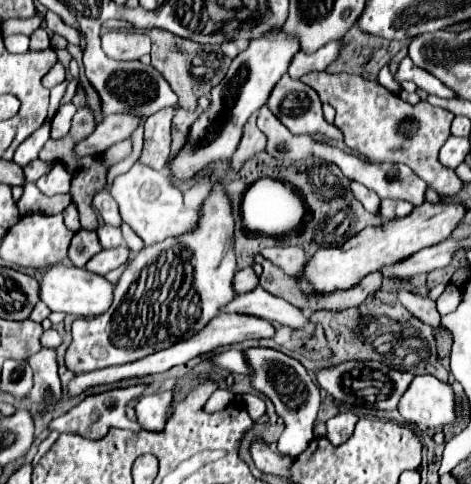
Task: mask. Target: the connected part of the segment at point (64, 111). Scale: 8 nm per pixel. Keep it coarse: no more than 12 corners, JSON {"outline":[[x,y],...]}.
{"outline":[[61,107],[51,121],[51,137],[61,139],[69,133],[77,107]]}

